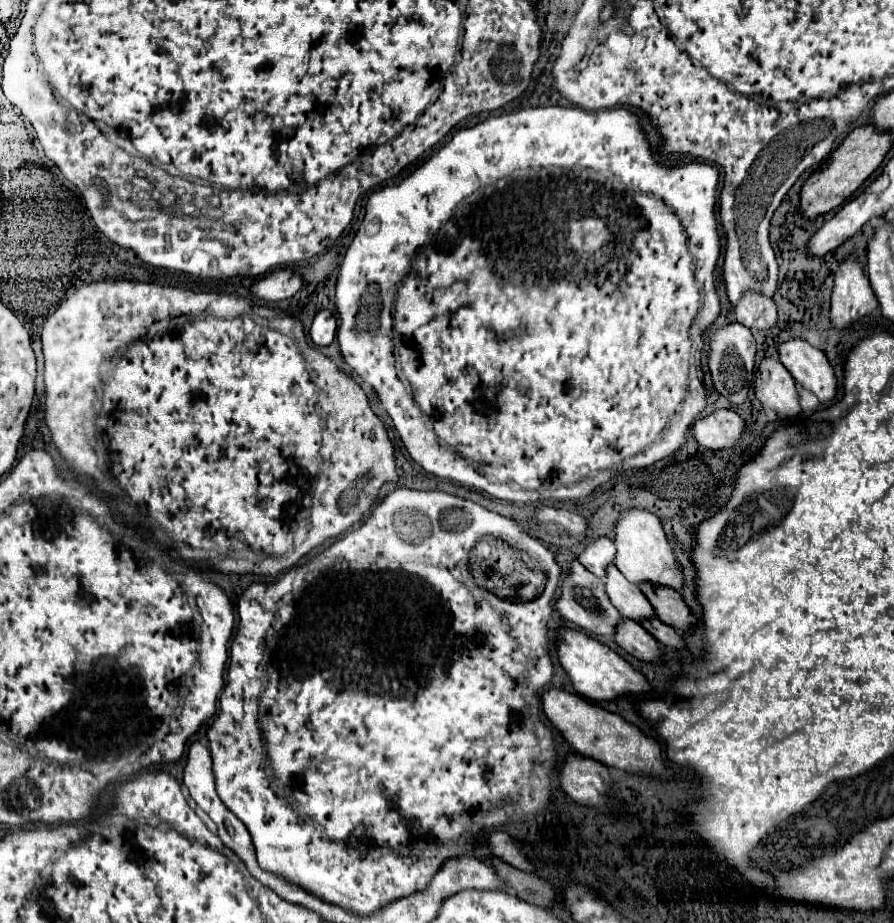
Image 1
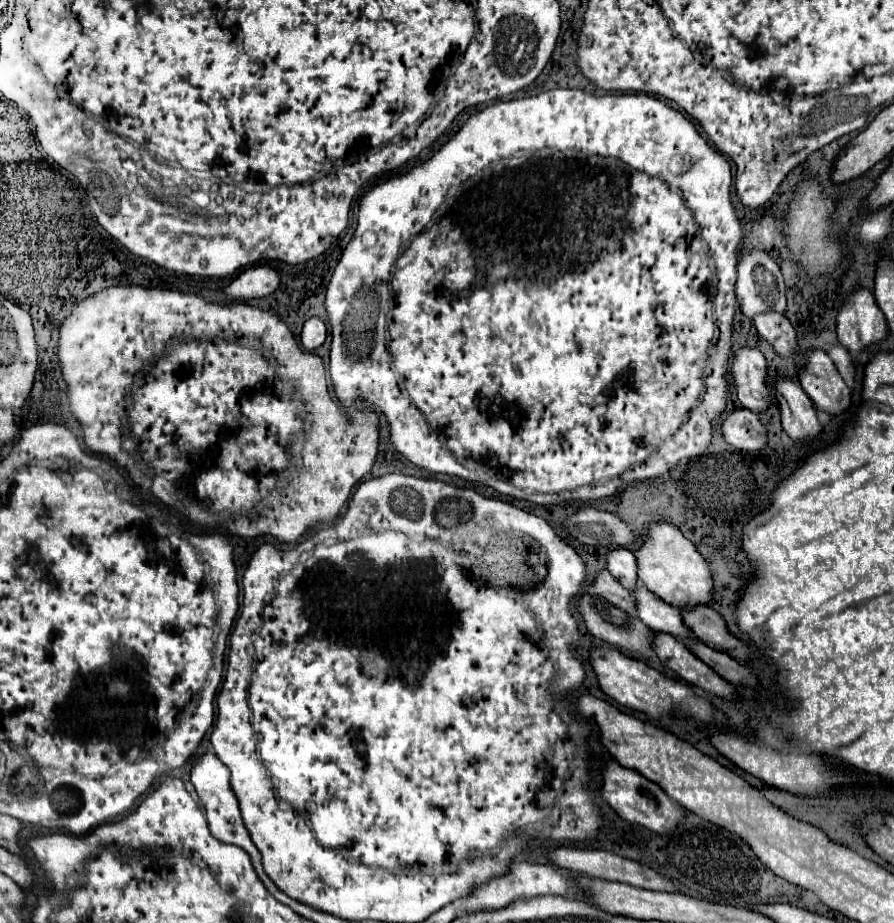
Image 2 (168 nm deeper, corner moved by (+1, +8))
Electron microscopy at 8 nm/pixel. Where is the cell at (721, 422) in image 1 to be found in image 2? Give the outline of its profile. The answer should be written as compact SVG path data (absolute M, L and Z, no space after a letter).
M734 409L720 423L728 445L740 451L758 451L766 447L766 427L750 409Z

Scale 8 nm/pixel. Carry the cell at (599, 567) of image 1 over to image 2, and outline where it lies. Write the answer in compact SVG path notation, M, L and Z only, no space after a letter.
M612 549L606 553L606 569L612 573L622 587L634 589L638 585L636 579L636 559L628 549Z

